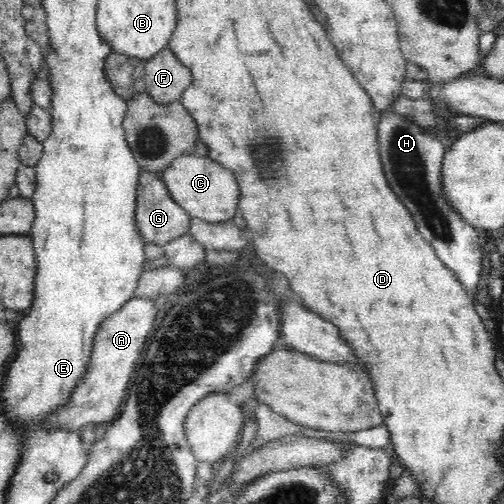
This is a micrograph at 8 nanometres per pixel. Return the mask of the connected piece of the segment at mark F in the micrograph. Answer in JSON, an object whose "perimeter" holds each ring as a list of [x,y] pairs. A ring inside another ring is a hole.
{"perimeter":[[[170,48],[160,50],[150,60],[138,60],[125,54],[112,51],[105,60],[105,77],[112,85],[114,92],[128,101],[136,94],[145,92],[149,94],[160,106],[172,104],[181,100],[184,90],[192,84],[191,70],[186,68],[171,51]]]}

